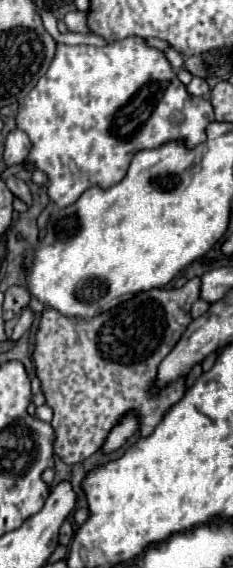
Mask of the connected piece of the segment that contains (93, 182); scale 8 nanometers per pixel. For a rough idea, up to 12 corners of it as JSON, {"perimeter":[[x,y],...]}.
{"perimeter":[[142,38],[58,44],[18,104],[62,208],[132,156],[206,140]]}

